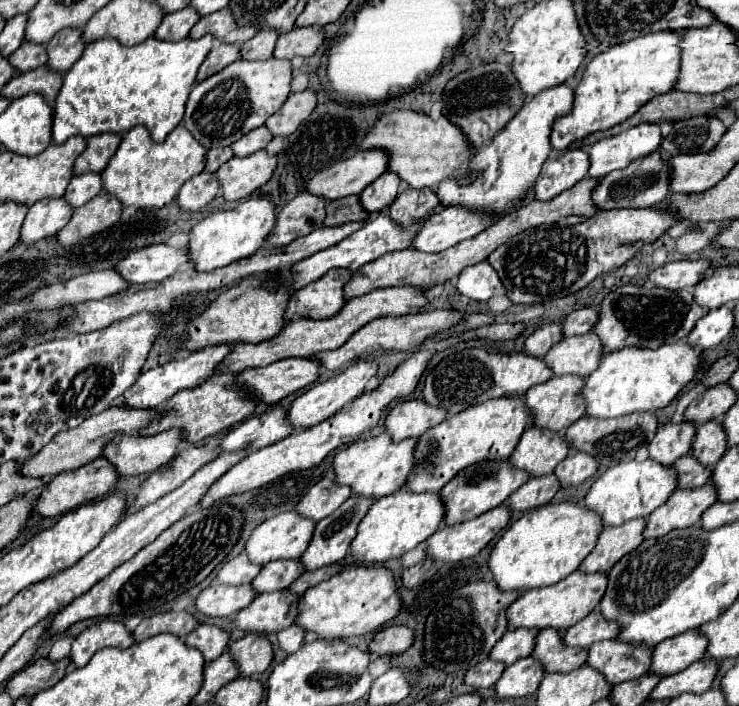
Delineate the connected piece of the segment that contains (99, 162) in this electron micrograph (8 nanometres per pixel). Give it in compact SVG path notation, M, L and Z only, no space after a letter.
M96 134L96 138L88 138L88 148L76 158L74 174L102 172L108 166L108 160L116 154L120 142L120 134Z

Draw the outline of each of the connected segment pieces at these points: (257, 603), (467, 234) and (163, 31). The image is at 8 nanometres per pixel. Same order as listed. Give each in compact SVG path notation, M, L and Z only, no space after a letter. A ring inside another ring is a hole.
M276 590L260 594L250 606L240 610L234 618L234 624L246 632L280 632L294 624L298 616L300 596L290 590ZM292 614L292 618L290 618Z
M442 210L430 216L412 238L410 248L418 252L436 254L456 246L458 242L472 238L484 230L484 222L476 214L464 214L464 210Z
M192 6L180 12L170 12L164 16L154 36L160 40L184 40L198 20L200 20L200 14Z

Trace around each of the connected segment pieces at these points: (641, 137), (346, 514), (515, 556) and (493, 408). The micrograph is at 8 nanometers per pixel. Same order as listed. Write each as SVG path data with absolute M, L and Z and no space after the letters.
M638 124L616 136L598 140L590 148L590 170L592 178L602 178L614 170L622 170L632 160L652 154L660 148L662 136L656 124Z
M358 494L350 496L334 514L326 516L324 520L320 520L316 524L316 530L314 530L314 538L308 546L308 550L302 554L302 564L306 570L316 570L320 566L326 566L326 564L332 564L332 562L340 562L346 558L348 554L348 544L356 538L356 532L358 532L358 524L360 520L364 518L364 514L370 510L370 506L374 504L376 500L374 498L362 498Z
M560 502L528 510L524 512L522 518L518 518L508 526L508 530L502 534L502 538L498 540L498 544L490 554L490 572L494 574L494 582L500 586L500 590L520 590L520 592L556 584L564 580L568 574L572 574L580 566L580 562L594 550L602 528L604 524L600 514L596 514L590 508L584 508L584 504Z
M524 396L486 400L482 404L462 410L460 414L454 414L452 418L444 420L440 426L424 432L418 438L416 446L418 464L412 470L406 488L412 492L428 492L428 490L440 492L442 486L452 476L456 476L464 466L470 466L472 462L480 460L508 458L514 452L520 434L532 424L534 416L524 404Z

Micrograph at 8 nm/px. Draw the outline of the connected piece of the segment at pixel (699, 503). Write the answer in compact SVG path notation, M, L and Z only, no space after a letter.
M712 482L700 488L682 488L672 498L648 516L644 538L664 536L674 528L696 526L708 506L716 502L716 486Z

